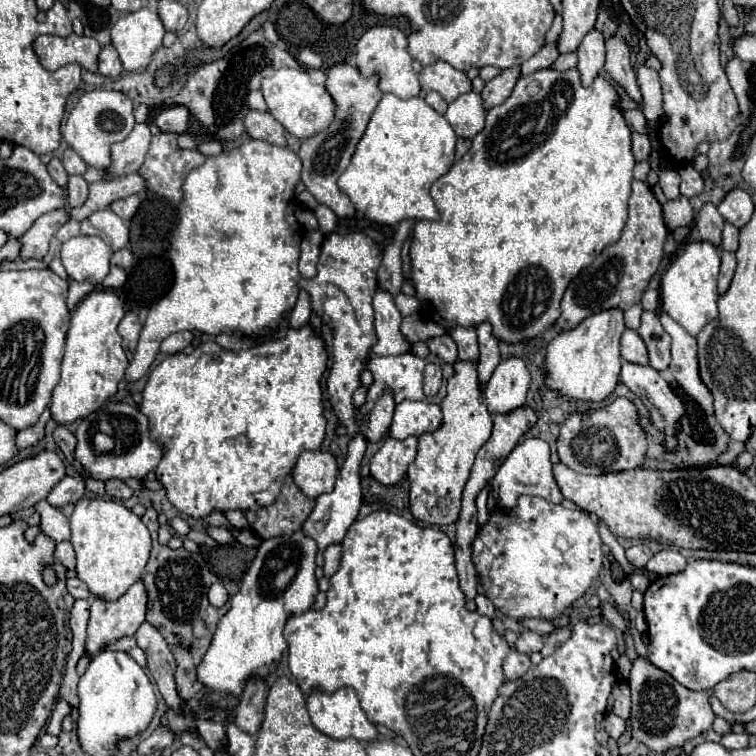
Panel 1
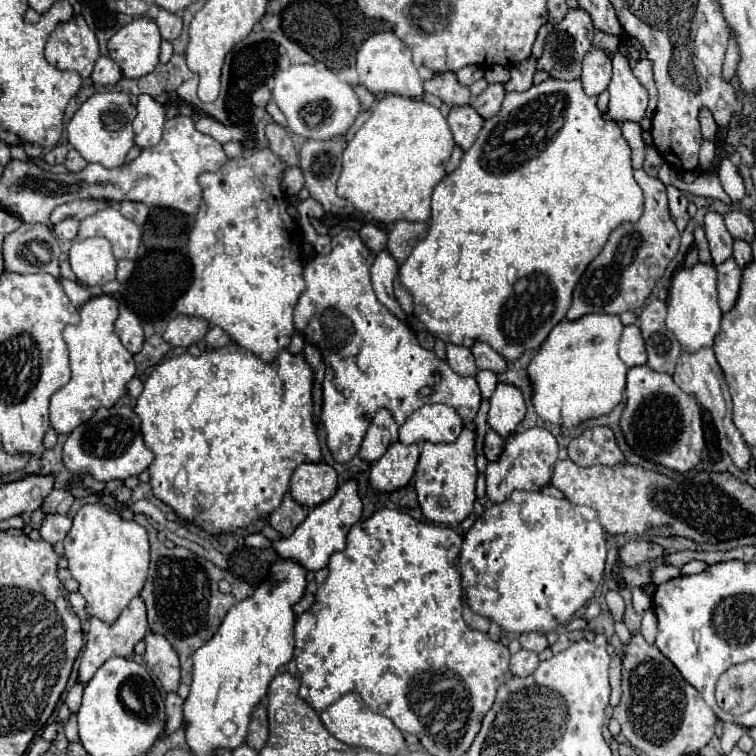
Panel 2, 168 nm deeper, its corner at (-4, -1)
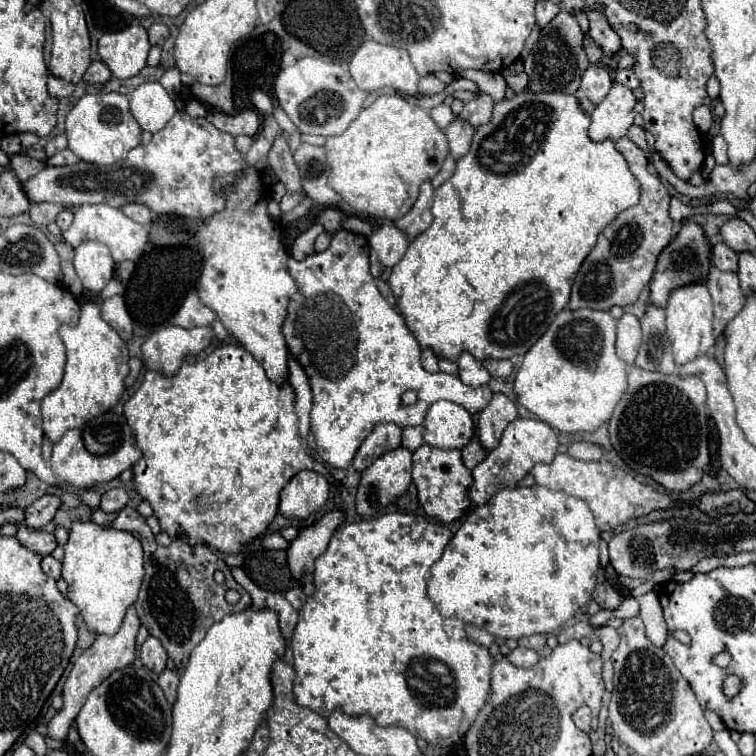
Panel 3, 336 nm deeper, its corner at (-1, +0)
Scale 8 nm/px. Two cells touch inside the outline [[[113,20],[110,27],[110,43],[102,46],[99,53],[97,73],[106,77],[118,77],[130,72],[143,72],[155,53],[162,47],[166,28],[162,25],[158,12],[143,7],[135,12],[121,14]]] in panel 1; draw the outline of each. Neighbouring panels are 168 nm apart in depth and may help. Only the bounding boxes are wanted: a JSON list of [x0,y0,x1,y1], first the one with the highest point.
[[110,7,166,74],[97,43,125,77]]

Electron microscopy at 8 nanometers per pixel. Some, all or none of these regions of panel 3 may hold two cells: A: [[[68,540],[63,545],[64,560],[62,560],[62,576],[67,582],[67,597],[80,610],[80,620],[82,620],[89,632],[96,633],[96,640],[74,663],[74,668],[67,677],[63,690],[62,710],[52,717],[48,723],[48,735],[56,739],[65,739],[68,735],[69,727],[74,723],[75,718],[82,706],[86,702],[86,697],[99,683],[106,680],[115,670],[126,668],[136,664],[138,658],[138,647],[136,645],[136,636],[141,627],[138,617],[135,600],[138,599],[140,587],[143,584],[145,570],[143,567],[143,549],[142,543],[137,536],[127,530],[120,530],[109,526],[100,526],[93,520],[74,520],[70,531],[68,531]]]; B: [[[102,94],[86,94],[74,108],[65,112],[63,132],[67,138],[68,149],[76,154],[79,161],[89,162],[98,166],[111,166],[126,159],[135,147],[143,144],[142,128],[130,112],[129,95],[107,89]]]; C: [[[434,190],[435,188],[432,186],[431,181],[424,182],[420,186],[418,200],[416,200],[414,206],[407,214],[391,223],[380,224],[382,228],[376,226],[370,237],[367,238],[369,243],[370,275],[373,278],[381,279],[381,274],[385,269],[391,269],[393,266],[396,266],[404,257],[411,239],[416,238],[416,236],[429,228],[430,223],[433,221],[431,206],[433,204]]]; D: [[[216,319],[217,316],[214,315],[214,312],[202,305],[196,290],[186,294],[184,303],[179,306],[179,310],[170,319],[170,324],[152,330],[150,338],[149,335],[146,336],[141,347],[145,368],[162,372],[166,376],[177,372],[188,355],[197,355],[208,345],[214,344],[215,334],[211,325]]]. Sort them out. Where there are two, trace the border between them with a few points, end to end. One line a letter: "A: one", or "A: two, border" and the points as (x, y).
A: two, border (133, 604), (125, 610), (121, 623), (113, 634), (97, 634)
B: one
C: two, border (391, 224), (395, 225), (410, 239)
D: two, border (170, 324), (186, 329), (203, 325), (210, 326)

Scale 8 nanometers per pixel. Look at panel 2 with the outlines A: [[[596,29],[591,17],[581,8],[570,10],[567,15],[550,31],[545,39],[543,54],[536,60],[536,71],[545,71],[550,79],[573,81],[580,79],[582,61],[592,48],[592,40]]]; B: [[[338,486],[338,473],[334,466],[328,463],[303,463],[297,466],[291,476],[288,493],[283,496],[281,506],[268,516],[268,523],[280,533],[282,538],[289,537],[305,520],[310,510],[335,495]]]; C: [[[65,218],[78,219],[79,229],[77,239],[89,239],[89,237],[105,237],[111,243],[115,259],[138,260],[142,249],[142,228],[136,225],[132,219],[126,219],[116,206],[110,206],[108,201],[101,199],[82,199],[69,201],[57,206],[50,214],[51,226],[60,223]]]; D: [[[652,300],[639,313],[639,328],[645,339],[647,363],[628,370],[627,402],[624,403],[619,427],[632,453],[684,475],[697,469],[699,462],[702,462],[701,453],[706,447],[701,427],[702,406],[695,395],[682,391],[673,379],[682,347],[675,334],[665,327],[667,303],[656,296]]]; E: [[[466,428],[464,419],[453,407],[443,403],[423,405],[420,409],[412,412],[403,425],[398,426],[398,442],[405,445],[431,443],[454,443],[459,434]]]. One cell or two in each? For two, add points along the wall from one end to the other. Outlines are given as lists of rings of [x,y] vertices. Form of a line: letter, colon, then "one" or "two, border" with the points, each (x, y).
A: one
B: two, border (288, 491), (300, 504), (310, 509)
C: two, border (109, 206), (88, 214), (80, 222)
D: two, border (645, 364), (654, 370), (665, 372), (671, 376)
E: one

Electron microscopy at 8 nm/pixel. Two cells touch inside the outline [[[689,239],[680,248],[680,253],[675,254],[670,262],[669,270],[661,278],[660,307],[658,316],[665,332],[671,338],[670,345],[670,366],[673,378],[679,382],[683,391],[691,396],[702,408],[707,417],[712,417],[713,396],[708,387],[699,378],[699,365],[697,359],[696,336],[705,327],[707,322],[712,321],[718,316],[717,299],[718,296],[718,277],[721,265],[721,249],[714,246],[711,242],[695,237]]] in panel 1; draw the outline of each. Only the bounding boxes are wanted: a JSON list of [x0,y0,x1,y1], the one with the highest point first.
[[659,237,721,337],[658,310,714,417]]

